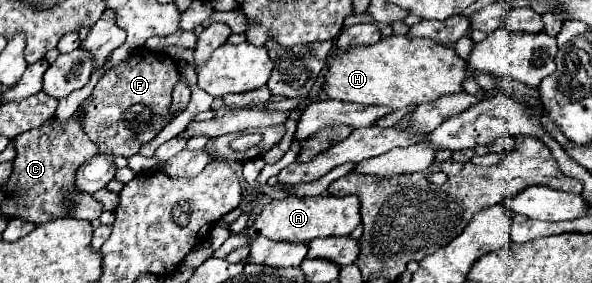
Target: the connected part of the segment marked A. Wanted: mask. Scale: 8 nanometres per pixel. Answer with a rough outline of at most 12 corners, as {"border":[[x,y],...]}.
{"border":[[359,197],[273,199],[229,263],[246,263],[251,239],[309,243],[349,235]]}

